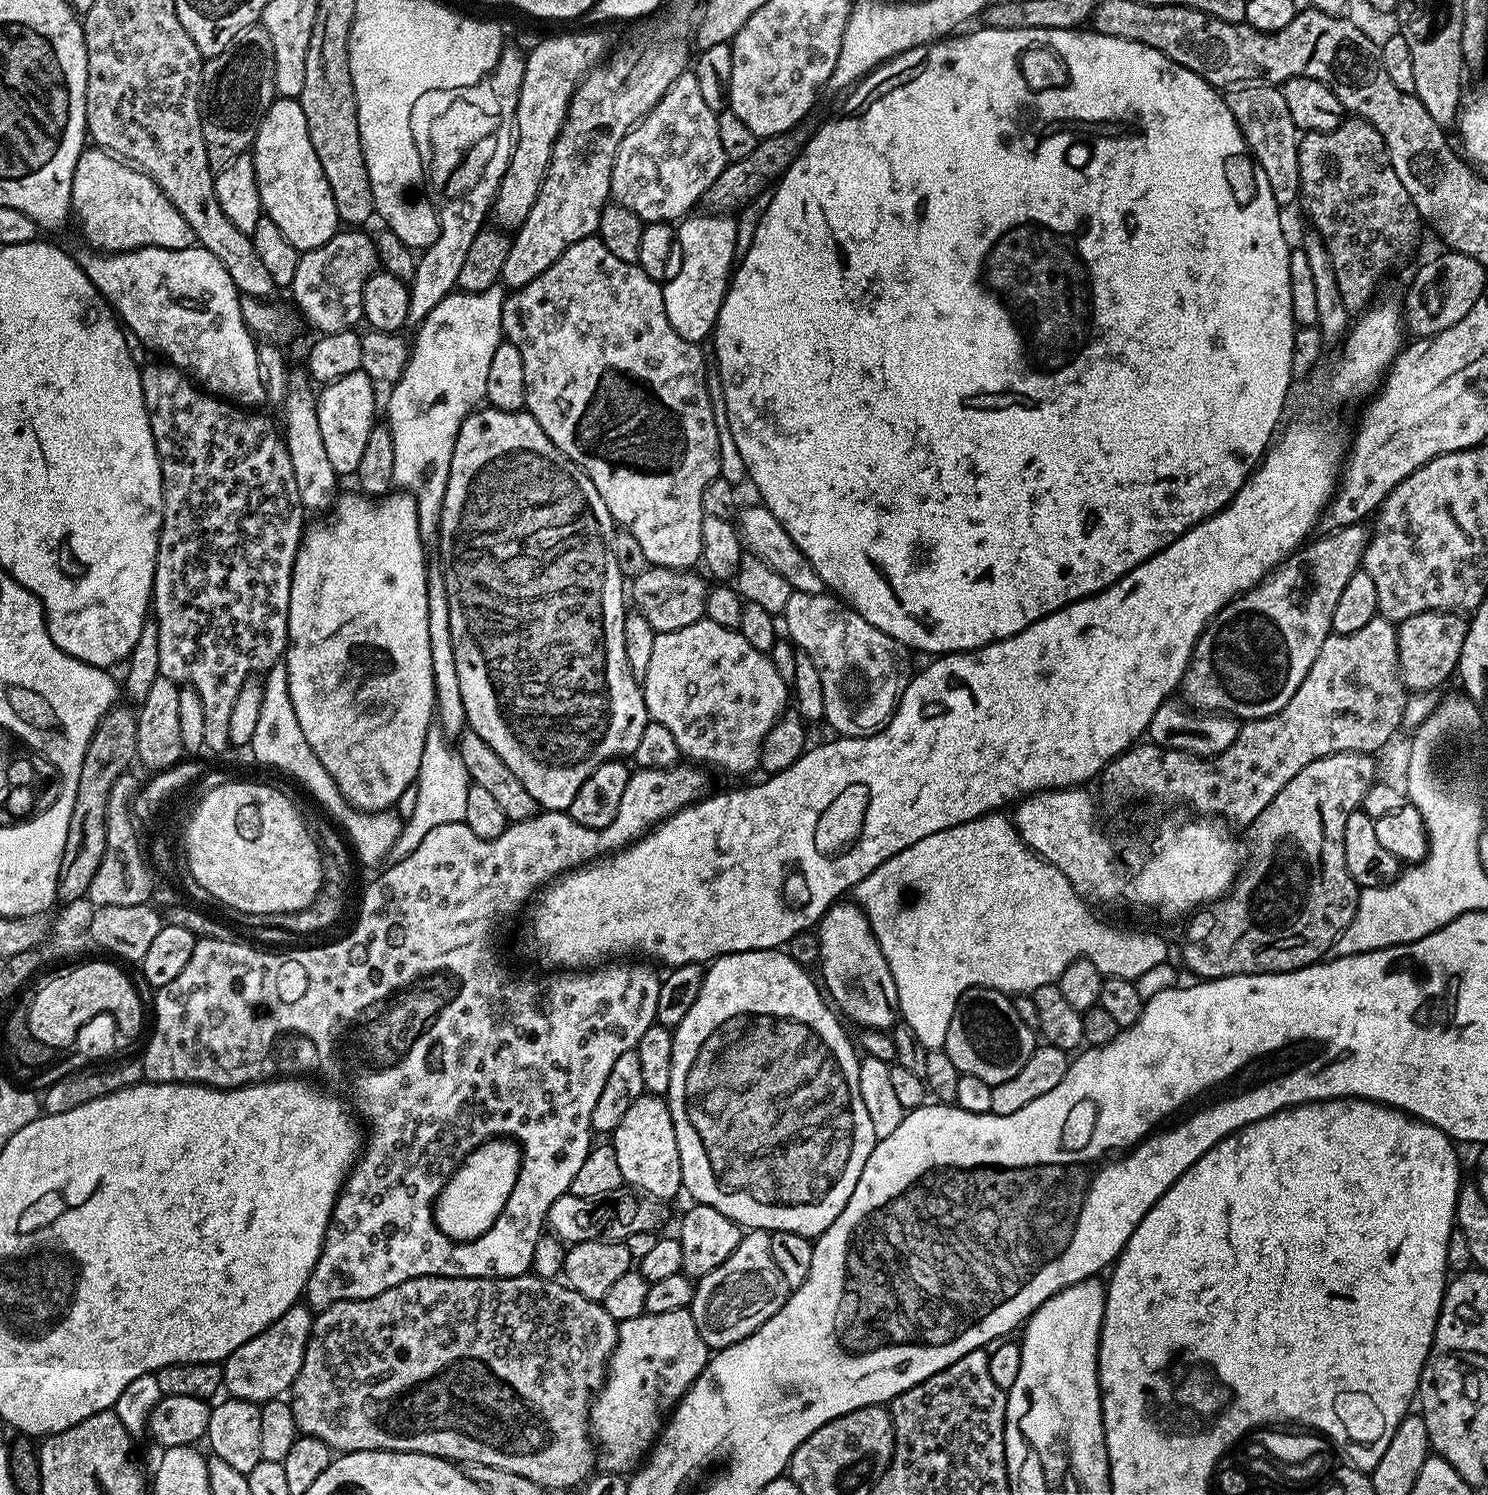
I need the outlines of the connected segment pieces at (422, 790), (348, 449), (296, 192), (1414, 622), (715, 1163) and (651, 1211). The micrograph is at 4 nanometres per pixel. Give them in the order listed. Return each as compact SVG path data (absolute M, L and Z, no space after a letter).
M439 726L429 728L426 734L426 746L422 746L422 762L418 766L418 774L414 785L416 805L412 813L403 821L403 828L394 842L391 852L393 861L409 856L418 850L418 842L435 830L438 826L459 824L466 818L466 794L468 793L468 771L462 766L462 758L454 747L453 741Z
M364 372L346 374L334 382L319 389L316 405L318 406L318 427L322 430L322 443L326 446L326 458L338 474L355 474L358 462L362 462L362 449L366 447L366 438L370 438L372 425L377 423L376 416L377 385Z
M299 99L273 100L258 126L250 155L254 162L254 174L263 215L268 216L270 222L274 222L278 230L282 230L282 234L286 234L290 246L294 246L301 253L330 242L330 238L334 238L341 227L338 206L334 206L334 194L330 194L330 182L326 182L326 174L322 174L322 162L318 162L318 154L314 154L314 142L310 142L310 126L306 126L306 114L302 114Z
M1423 612L1399 621L1396 647L1400 654L1400 678L1412 694L1428 694L1452 678L1466 639L1469 621L1458 612Z
M771 948L731 952L729 956L720 956L711 961L704 974L702 990L698 990L698 998L694 998L694 1006L690 1006L686 1018L682 1018L672 1034L672 1065L666 1099L678 1142L680 1169L684 1179L682 1188L685 1193L689 1192L693 1196L691 1199L695 1203L714 1206L718 1214L726 1214L726 1218L744 1230L763 1230L769 1234L793 1232L815 1238L832 1225L834 1218L842 1214L846 1202L850 1202L850 1194L854 1186L858 1186L858 1178L862 1178L862 1166L866 1166L866 1158L870 1158L877 1138L874 1125L870 1123L870 1114L866 1114L866 1105L858 1090L861 1057L857 1045L853 1038L851 1040L844 1033L840 1025L841 1017L830 1007L825 993L818 984L816 989L815 982L804 972L807 972L805 965L791 960L787 951Z
M619 1188L610 1194L602 1194L598 1198L578 1198L574 1195L566 1195L558 1198L558 1202L554 1202L554 1206L550 1206L547 1227L552 1228L552 1232L560 1240L565 1240L565 1245L571 1246L578 1242L586 1242L587 1240L609 1240L623 1241L624 1237L630 1234L642 1234L643 1232L656 1232L664 1224L664 1208L665 1205L661 1201L651 1198L645 1198L643 1195L637 1194L632 1190Z

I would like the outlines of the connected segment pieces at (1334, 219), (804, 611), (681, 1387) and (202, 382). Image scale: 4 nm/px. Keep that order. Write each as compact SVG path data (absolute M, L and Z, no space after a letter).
M1346 118L1329 132L1304 132L1299 141L1298 170L1302 205L1312 219L1311 227L1324 240L1330 262L1334 262L1334 274L1338 274L1342 302L1346 302L1349 313L1359 314L1373 299L1372 291L1383 278L1384 271L1399 258L1400 252L1411 250L1412 227L1418 221L1416 207L1410 194L1406 194L1406 186L1402 186L1398 174L1394 174L1394 166L1390 166L1390 154L1382 134L1378 134L1370 122Z
M793 591L790 594L790 602L786 602L784 607L782 624L783 627L784 624L788 627L787 639L799 651L810 654L818 675L822 677L824 720L836 731L833 733L840 736L870 736L873 732L881 731L896 711L896 703L900 701L900 696L908 685L909 649L897 644L894 638L890 638L882 630L870 626L866 618L859 616L843 600L824 592L806 594Z
M689 1309L674 1310L670 1314L645 1314L619 1321L616 1349L608 1359L608 1374L588 1410L590 1435L594 1441L599 1471L632 1474L641 1467L642 1461L651 1453L652 1445L663 1432L672 1409L688 1393L709 1359L710 1349L702 1334L698 1334L698 1326Z
M84 246L81 252L75 253L75 258L80 264L80 269L90 278L90 282L94 282L96 289L112 305L117 317L122 321L123 327L128 332L138 334L138 338L142 338L145 348L151 350L155 355L157 352L160 355L157 357L163 358L172 367L187 374L203 391L211 392L212 395L221 397L237 406L260 406L256 404L263 405L265 403L262 374L258 374L258 354L256 353L258 340L242 318L242 306L240 305L242 294L234 286L230 274L226 274L226 266L222 266L222 262L218 262L218 258L214 258L214 254L210 254L210 250L199 246L191 248L135 248L132 252L105 254Z

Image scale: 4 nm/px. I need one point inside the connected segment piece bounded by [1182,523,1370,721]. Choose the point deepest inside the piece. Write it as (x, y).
(1249, 659)

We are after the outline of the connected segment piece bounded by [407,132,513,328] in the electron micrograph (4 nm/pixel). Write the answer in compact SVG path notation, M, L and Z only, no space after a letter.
M502 132L498 138L500 138L500 140L496 142L498 146L488 148L488 150L490 150L490 160L488 160L488 164L486 164L486 178L482 180L482 184L476 184L476 186L474 186L474 192L472 192L474 196L472 196L470 212L466 214L466 206L462 206L462 208L464 208L462 216L472 216L472 218L474 218L472 228L460 228L460 226L458 226L460 222L456 222L456 224L452 224L452 226L454 226L454 234L444 234L440 231L439 238L436 242L426 248L417 261L415 276L409 283L408 294L410 296L410 308L407 311L407 325L409 327L419 327L421 321L428 316L430 310L432 310L434 306L443 303L447 299L446 294L456 288L456 282L459 271L463 265L463 259L466 258L471 243L474 242L474 238L481 230L474 228L476 216L478 216L478 218L486 218L489 208L493 205L496 191L500 187L502 174L505 173L506 166L509 165L513 140L506 140L506 132Z

